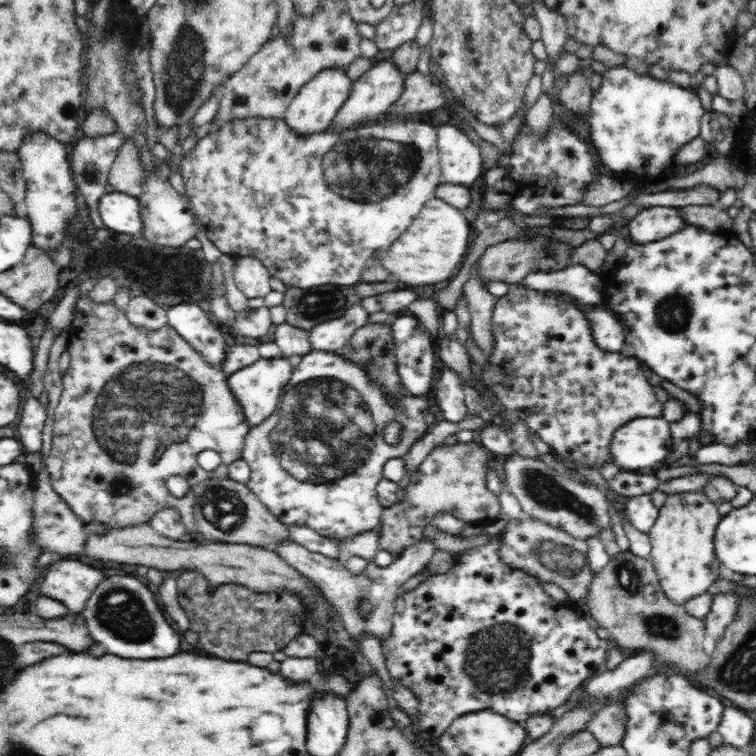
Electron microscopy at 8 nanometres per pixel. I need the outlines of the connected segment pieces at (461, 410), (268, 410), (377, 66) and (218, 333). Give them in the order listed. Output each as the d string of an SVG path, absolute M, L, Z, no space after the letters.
M443 366L436 382L436 405L448 422L460 422L466 416L464 386L459 374L449 366Z
M280 356L278 358L260 358L254 364L241 368L227 377L231 394L236 397L250 428L266 421L275 412L281 390L284 390L284 386L288 384L292 373L293 367L288 358Z
M391 57L373 62L370 69L353 82L348 100L333 118L331 124L333 128L337 128L338 132L344 130L344 128L358 128L360 124L378 120L378 118L387 114L393 105L401 99L405 76L406 74L399 70L393 60L391 60Z
M184 302L166 309L168 325L186 339L206 362L219 368L226 358L228 338L213 320L212 314L204 311L196 303Z

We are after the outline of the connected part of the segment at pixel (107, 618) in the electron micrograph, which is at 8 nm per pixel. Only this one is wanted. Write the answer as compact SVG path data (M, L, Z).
M110 576L90 595L86 610L82 612L88 622L90 634L97 644L108 648L110 654L122 658L166 658L180 652L180 634L164 620L152 592L130 576Z

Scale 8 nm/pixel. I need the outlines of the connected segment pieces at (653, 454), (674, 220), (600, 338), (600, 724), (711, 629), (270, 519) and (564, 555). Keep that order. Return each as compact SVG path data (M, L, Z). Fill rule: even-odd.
M663 416L637 418L624 423L624 426L614 431L612 443L609 446L613 461L625 471L649 471L658 462L663 462L673 450L674 440L670 434L670 422Z
M676 207L643 208L633 219L628 220L630 243L646 247L652 242L678 233L685 224Z
M597 304L586 306L586 309L596 344L606 351L622 352L626 342L625 329L616 315Z
M618 703L608 704L602 707L590 720L587 731L598 739L602 747L620 745L625 733L626 716L624 710L620 708Z
M739 592L737 594L718 594L713 596L709 613L703 620L705 633L719 640L729 624L732 624L739 609Z
M212 478L196 486L193 492L195 531L214 543L248 544L271 548L284 541L292 541L287 525L270 513L259 498L240 482Z
M522 512L519 520L510 519L506 527L502 528L499 538L502 544L498 553L505 563L512 568L523 570L538 578L541 583L554 583L569 595L570 602L580 606L582 610L588 611L588 605L582 598L588 593L593 570L589 567L587 560L588 545L585 540L570 537L563 530L545 525L542 521L528 517Z

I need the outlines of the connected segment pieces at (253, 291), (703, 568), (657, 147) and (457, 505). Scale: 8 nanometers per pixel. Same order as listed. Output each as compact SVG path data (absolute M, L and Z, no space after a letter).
M239 257L233 266L234 285L248 298L262 298L271 291L272 277L268 269L256 258Z
M700 491L666 497L666 504L660 508L658 519L649 530L649 558L661 590L670 601L683 606L688 599L708 593L719 578L721 562L717 560L713 538L720 520L717 506Z
M618 66L606 69L600 88L593 94L589 115L590 144L600 164L610 172L620 174L624 180L634 184L636 190L673 172L675 156L700 134L700 120L704 116L701 100L693 88L675 85L669 80L662 81L650 74L638 75L634 70Z
M474 442L458 443L453 446L445 446L441 443L436 446L412 473L411 482L404 490L404 499L398 500L397 504L385 508L383 511L378 540L379 550L387 550L396 560L403 553L403 550L406 550L406 547L424 539L424 528L432 525L434 518L441 515L455 517L465 524L477 524L483 528L494 524L500 518L502 510L498 495L490 492L486 486L486 471L491 467L492 458L493 456L488 451Z

